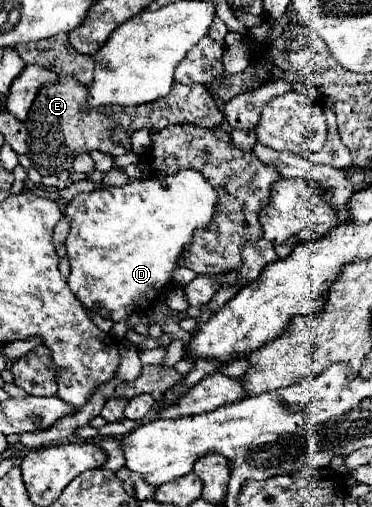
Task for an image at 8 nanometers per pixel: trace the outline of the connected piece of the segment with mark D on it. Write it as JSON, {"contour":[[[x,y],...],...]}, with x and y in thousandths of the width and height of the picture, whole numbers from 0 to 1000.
{"contour":[[[492,333],[438,353],[363,353],[336,369],[282,369],[250,381],[212,381],[175,412],[191,432],[191,452],[175,475],[180,507],[191,515],[191,542],[180,550],[185,570],[239,613],[309,637],[363,613],[395,609],[460,558],[460,538],[476,527],[487,495],[513,479],[519,456],[567,440],[578,400],[583,377],[524,333]]]}

